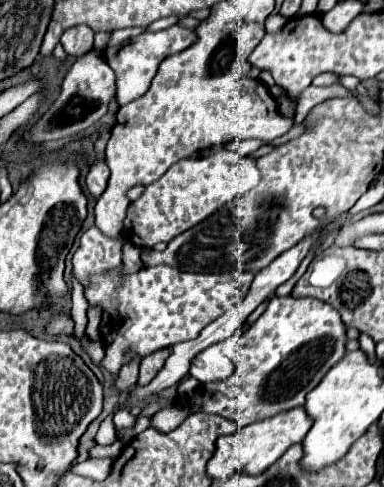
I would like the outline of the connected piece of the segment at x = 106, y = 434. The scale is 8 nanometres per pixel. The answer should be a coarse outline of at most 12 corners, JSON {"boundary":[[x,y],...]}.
{"boundary":[[113,413],[101,423],[95,436],[100,445],[110,445],[116,438]]}

